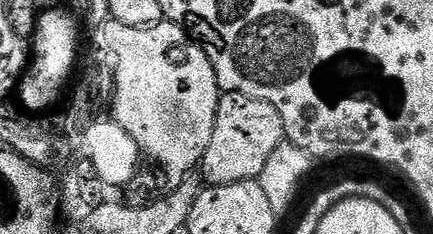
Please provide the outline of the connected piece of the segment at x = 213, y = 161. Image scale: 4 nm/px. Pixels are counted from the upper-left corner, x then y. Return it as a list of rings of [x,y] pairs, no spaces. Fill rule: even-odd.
[[[224,93],[218,103],[210,147],[206,147],[206,155],[198,166],[199,176],[208,185],[255,181],[266,167],[270,155],[274,155],[276,148],[285,144],[285,141],[282,115],[278,115],[270,103],[241,93]]]

